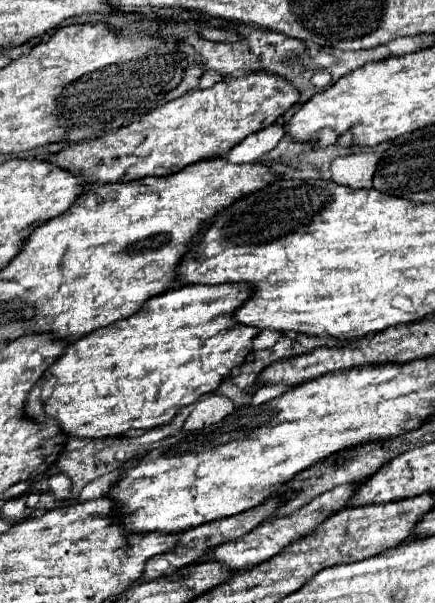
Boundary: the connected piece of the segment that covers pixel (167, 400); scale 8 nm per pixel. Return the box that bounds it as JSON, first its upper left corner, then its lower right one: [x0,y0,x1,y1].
[27,284,261,438]

